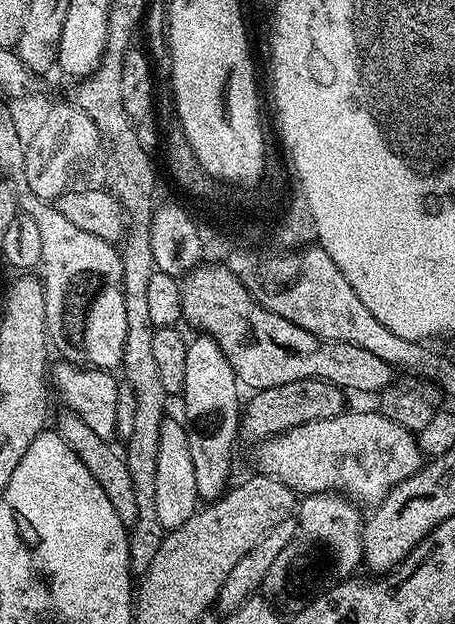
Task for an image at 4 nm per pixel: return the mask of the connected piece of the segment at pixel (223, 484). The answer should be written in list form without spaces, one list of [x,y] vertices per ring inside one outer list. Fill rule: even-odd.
[[[203,334],[195,338],[197,340],[188,340],[186,350],[183,419],[192,420],[193,424],[191,427],[194,430],[189,431],[188,441],[190,458],[194,458],[194,482],[198,482],[198,494],[201,501],[211,502],[219,500],[230,487],[228,479],[232,476],[232,447],[238,441],[242,396],[240,400],[241,389],[236,375],[230,362],[226,362],[226,354],[222,354],[218,342]]]

